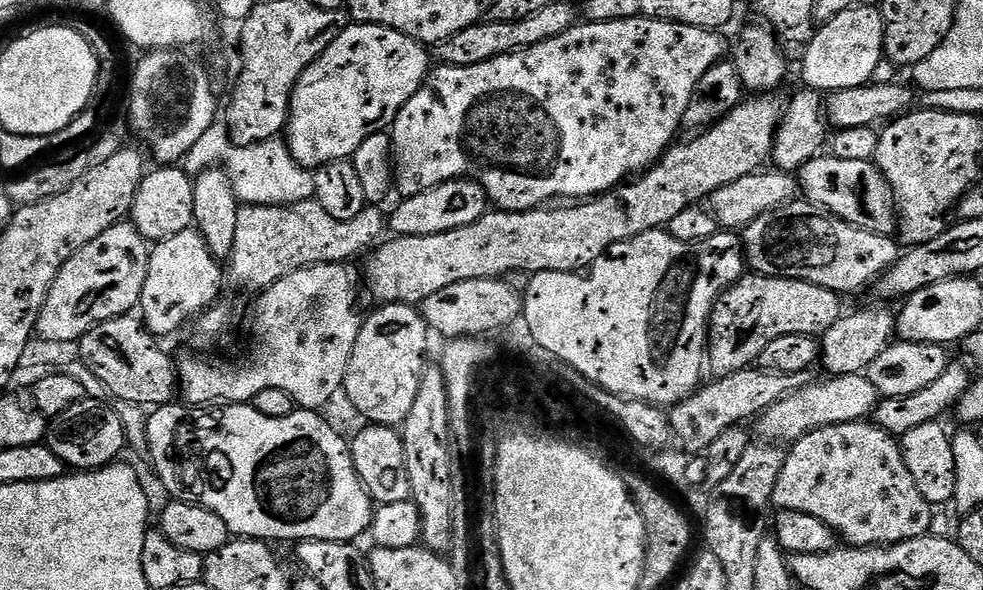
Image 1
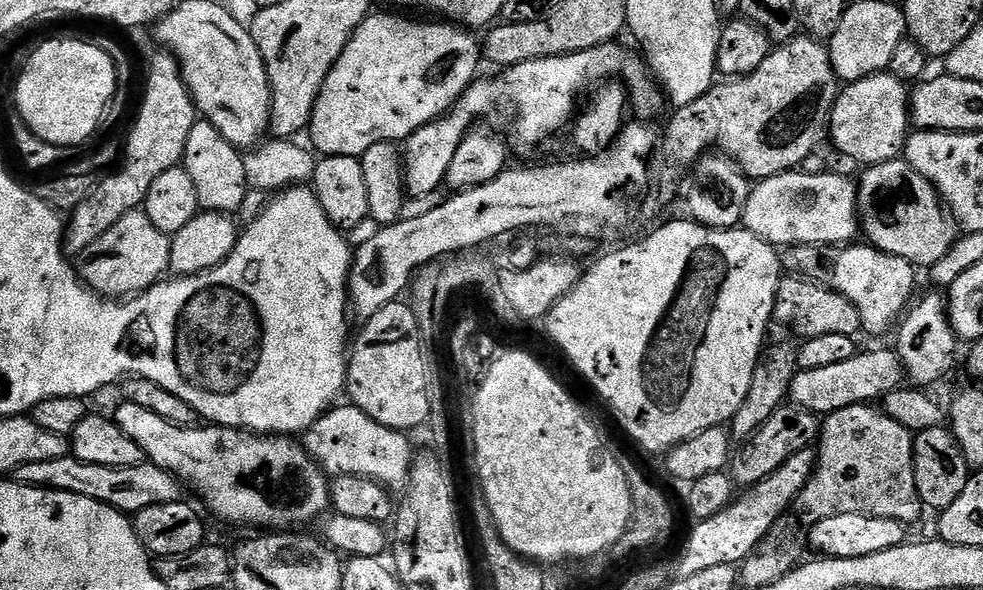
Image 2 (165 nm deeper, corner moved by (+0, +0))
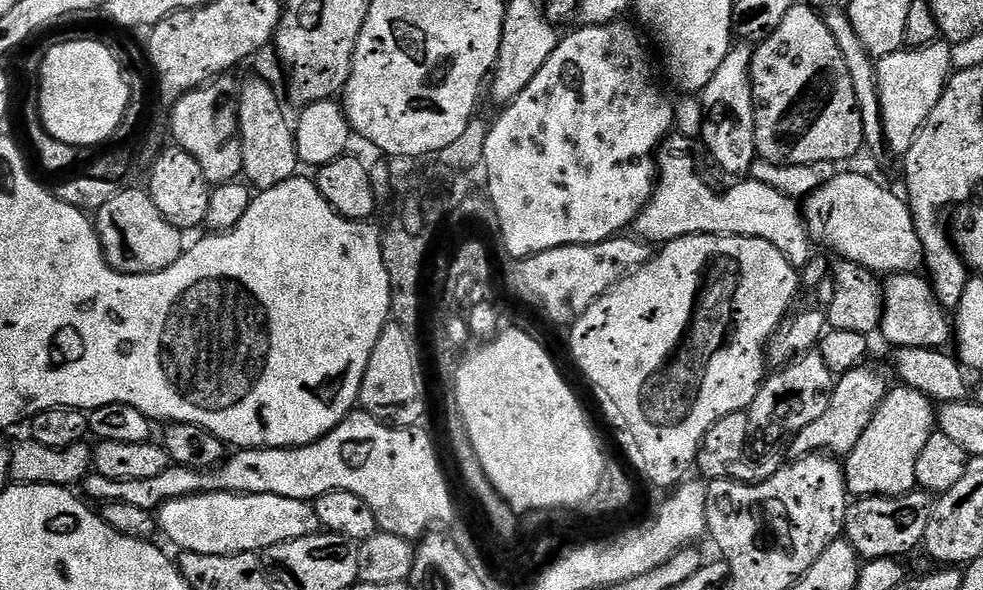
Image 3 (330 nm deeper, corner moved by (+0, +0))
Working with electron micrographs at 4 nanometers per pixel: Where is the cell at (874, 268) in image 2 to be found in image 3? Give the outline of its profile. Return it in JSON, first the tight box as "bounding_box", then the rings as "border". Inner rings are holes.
{"bounding_box":[879,271,954,348],"border":[[[915,271],[898,272],[883,281],[884,313],[880,319],[879,335],[884,335],[897,348],[938,348],[951,341],[954,328],[949,313],[936,300],[931,283]]]}

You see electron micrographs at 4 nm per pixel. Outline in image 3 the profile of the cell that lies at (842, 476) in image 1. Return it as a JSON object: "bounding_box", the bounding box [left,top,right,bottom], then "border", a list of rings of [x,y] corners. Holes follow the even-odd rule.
{"bounding_box":[843,386,938,497],"border":[[[896,386],[878,406],[866,434],[843,461],[844,477],[853,497],[905,496],[917,487],[916,467],[922,446],[938,428],[938,408],[929,396],[913,388]]]}

